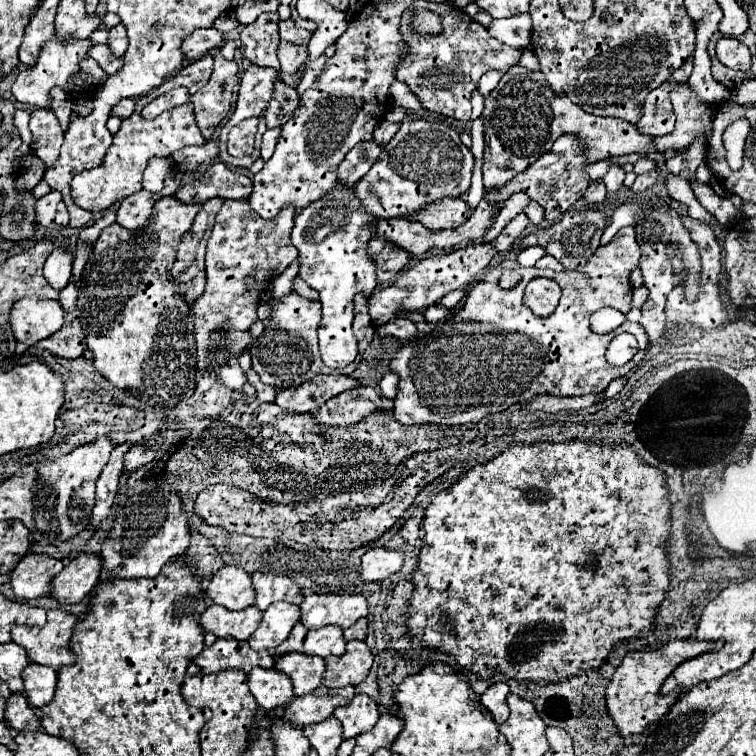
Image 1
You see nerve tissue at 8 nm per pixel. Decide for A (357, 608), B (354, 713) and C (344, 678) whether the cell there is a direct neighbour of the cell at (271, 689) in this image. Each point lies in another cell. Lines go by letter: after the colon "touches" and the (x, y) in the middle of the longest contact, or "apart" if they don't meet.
A: apart
B: apart
C: apart

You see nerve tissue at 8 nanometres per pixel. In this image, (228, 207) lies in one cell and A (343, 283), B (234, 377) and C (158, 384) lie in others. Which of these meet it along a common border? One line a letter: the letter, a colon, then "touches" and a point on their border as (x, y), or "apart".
A: touches (290, 235)
B: touches (224, 360)
C: touches (194, 336)

